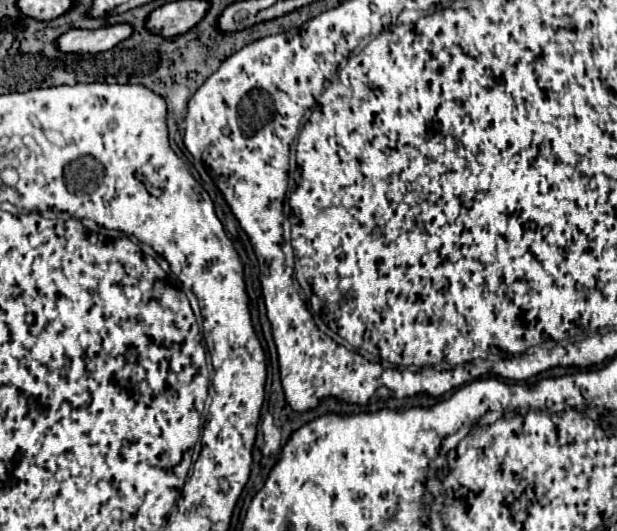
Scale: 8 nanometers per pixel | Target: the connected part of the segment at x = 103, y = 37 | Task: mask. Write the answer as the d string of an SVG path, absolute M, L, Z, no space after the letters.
M119 23L113 27L101 27L95 31L71 29L69 33L63 33L57 39L57 49L61 53L75 53L75 55L101 53L101 51L109 51L111 47L127 39L131 33L133 29L127 23Z

